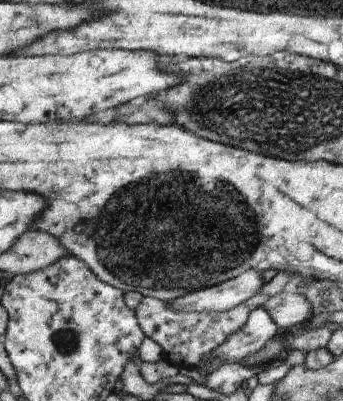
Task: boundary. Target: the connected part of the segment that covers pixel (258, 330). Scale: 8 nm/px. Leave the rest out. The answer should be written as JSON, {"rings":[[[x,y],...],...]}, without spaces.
{"rings":[[[257,307],[249,312],[249,318],[239,330],[227,335],[227,338],[210,352],[210,356],[205,355],[202,358],[202,365],[197,367],[196,371],[203,376],[206,371],[217,370],[225,363],[241,363],[279,334],[280,331],[270,319],[269,313]]]}

